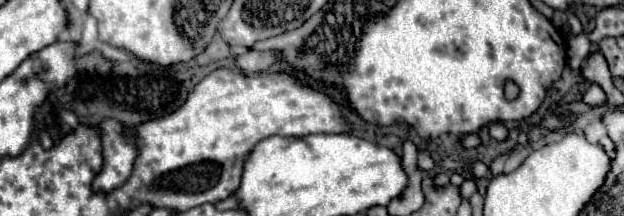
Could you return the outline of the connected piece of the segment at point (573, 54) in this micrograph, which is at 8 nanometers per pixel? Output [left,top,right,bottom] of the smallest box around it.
[567,19,595,69]

